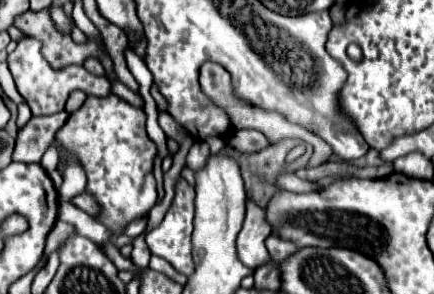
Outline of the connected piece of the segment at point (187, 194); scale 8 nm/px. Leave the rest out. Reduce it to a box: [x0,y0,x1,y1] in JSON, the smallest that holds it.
[145,179,195,275]

